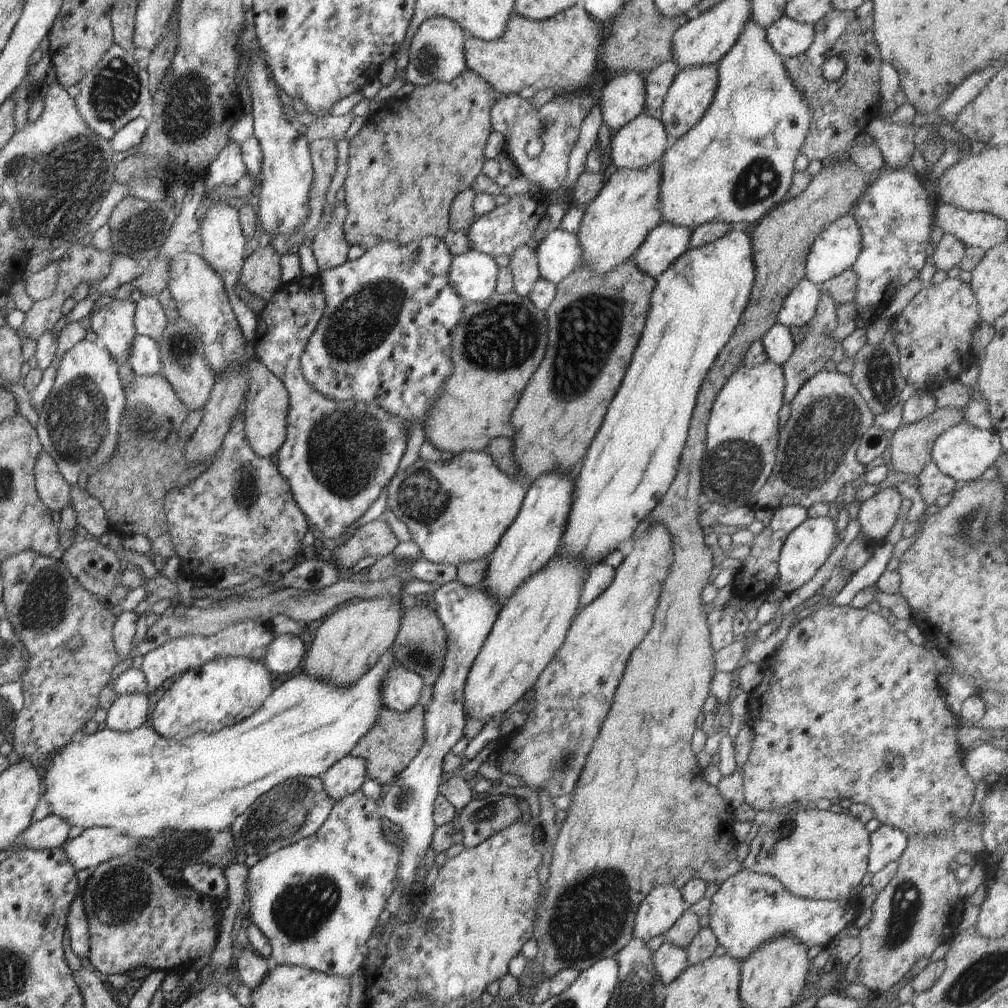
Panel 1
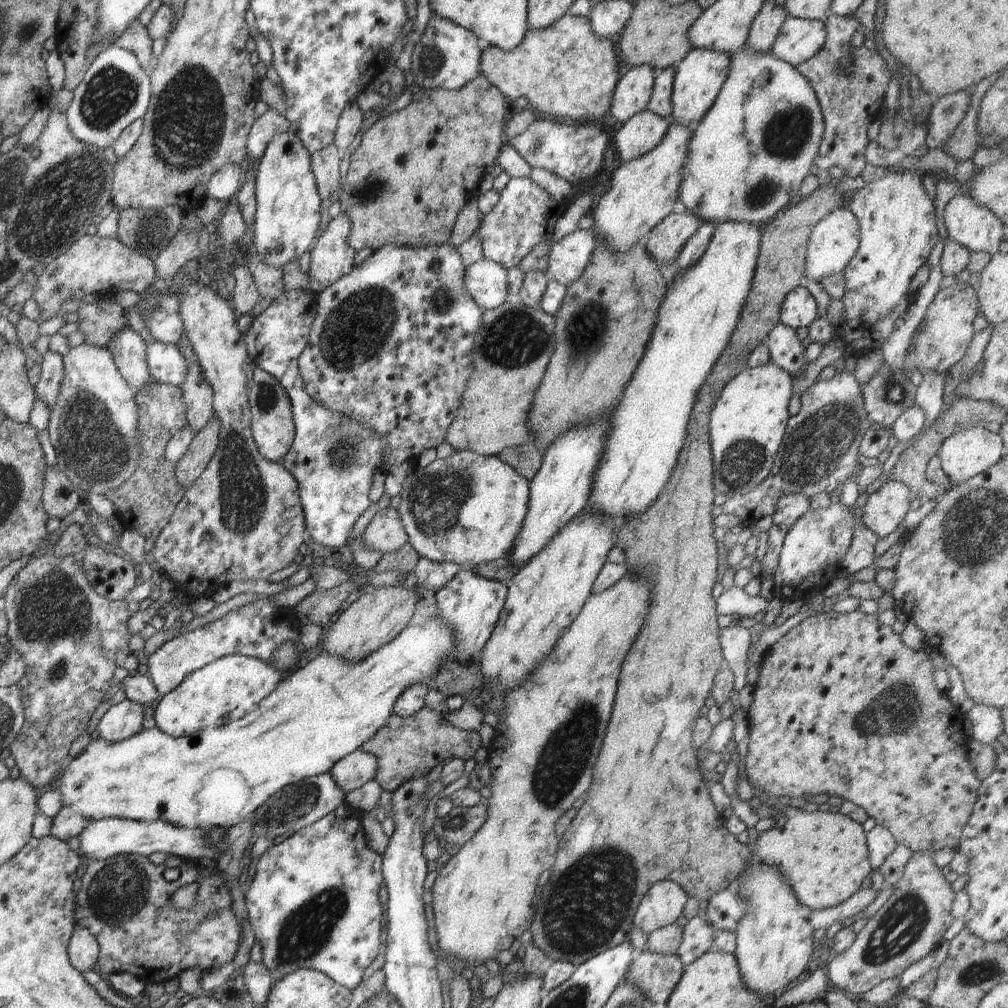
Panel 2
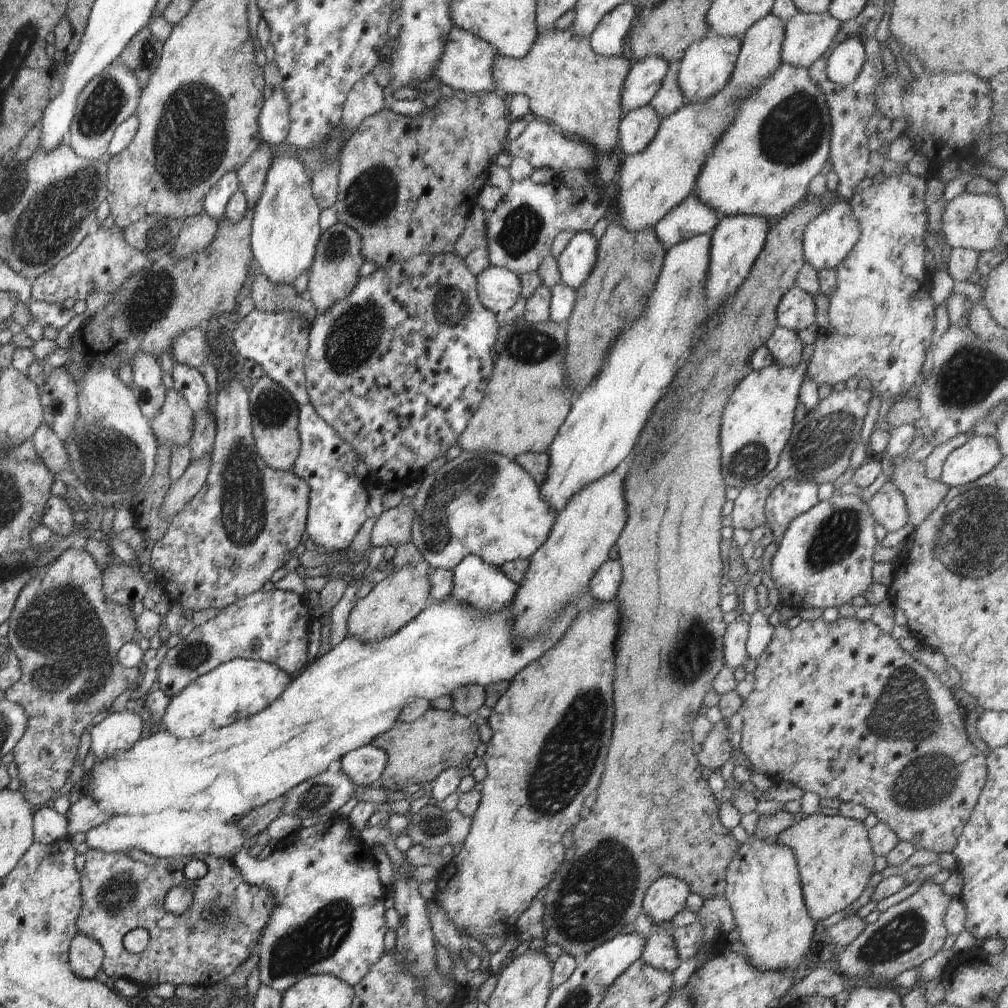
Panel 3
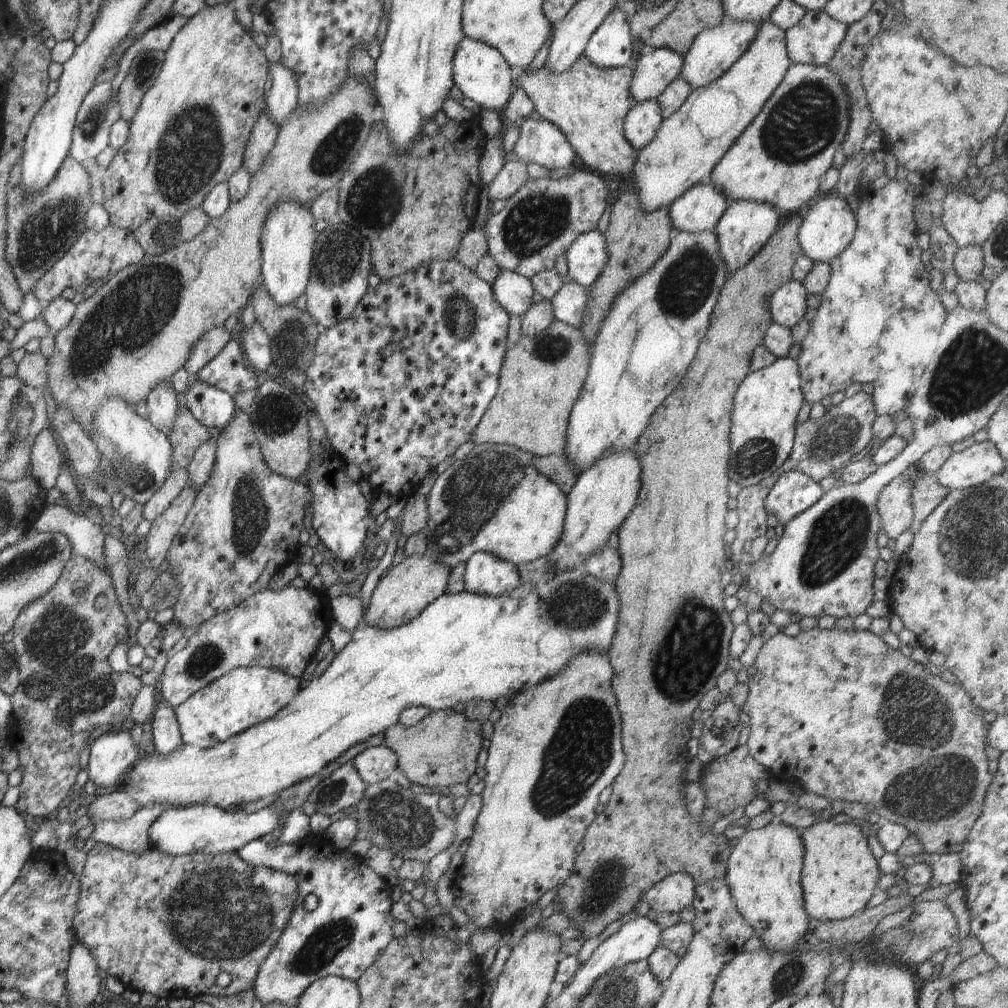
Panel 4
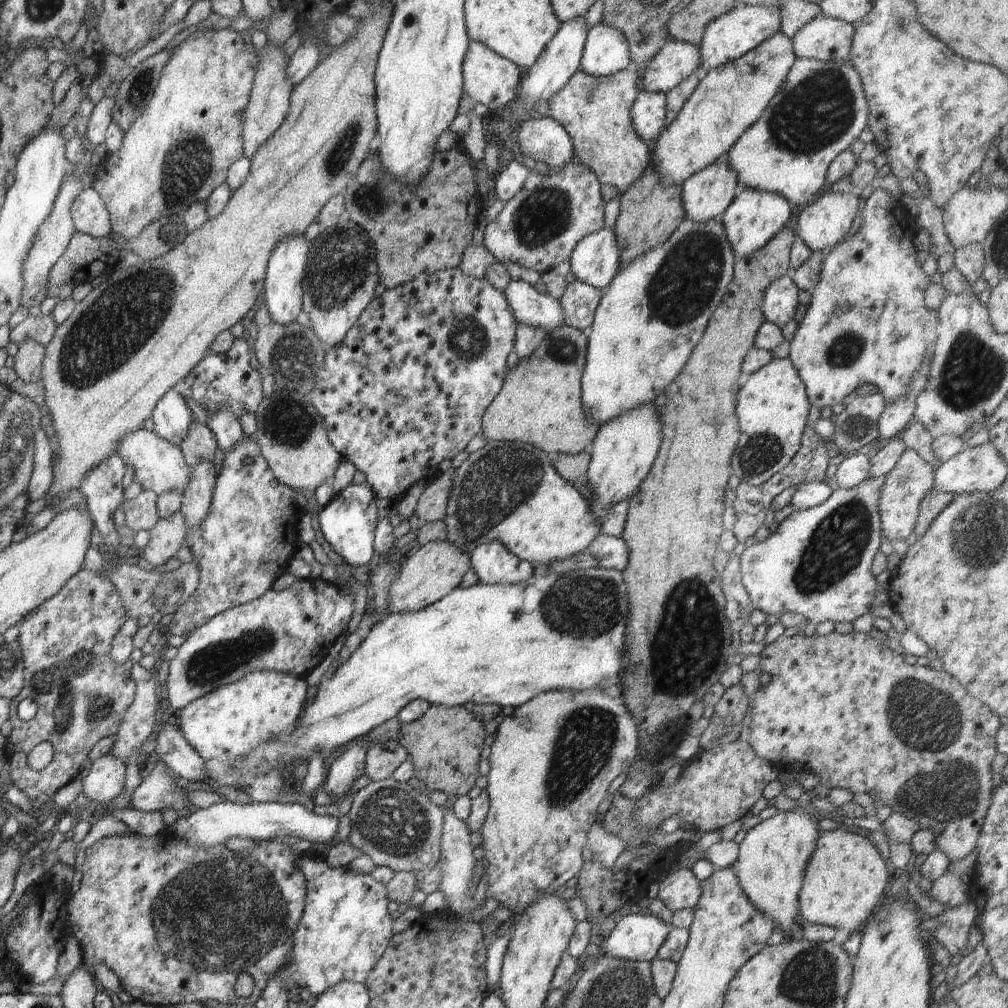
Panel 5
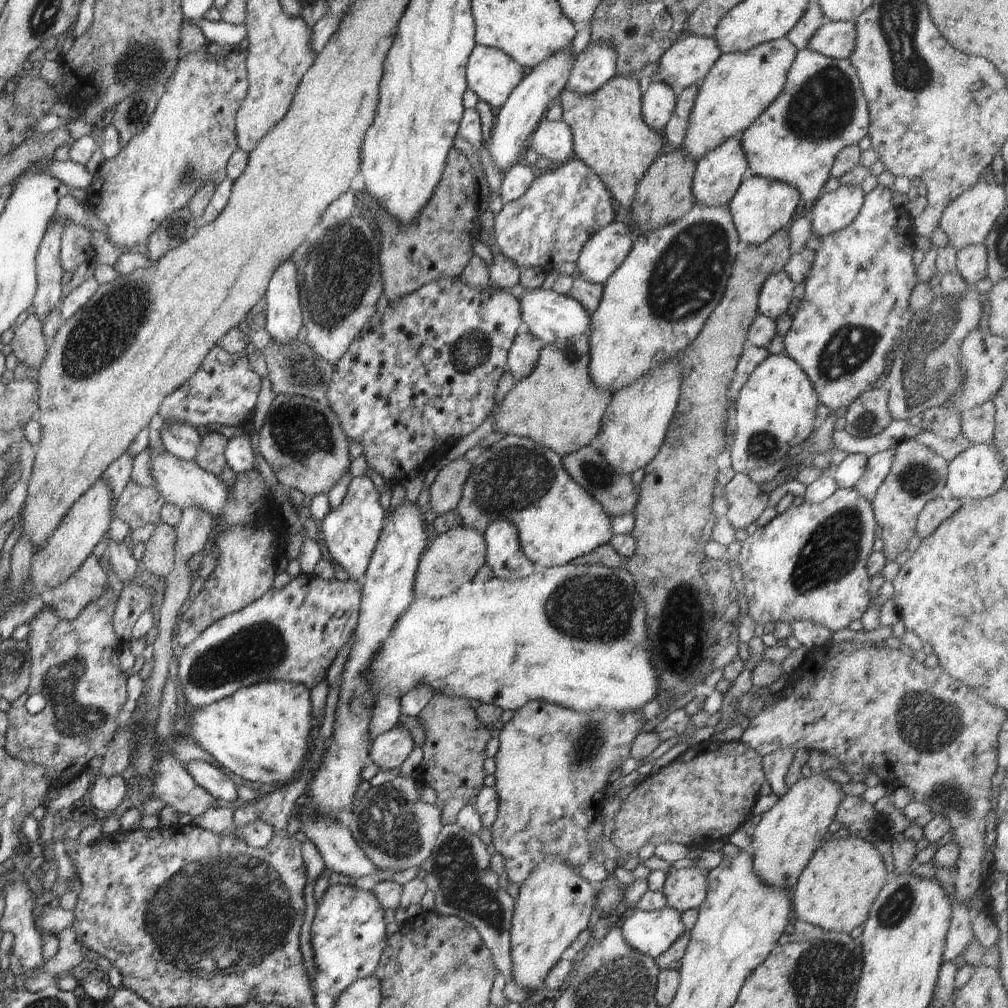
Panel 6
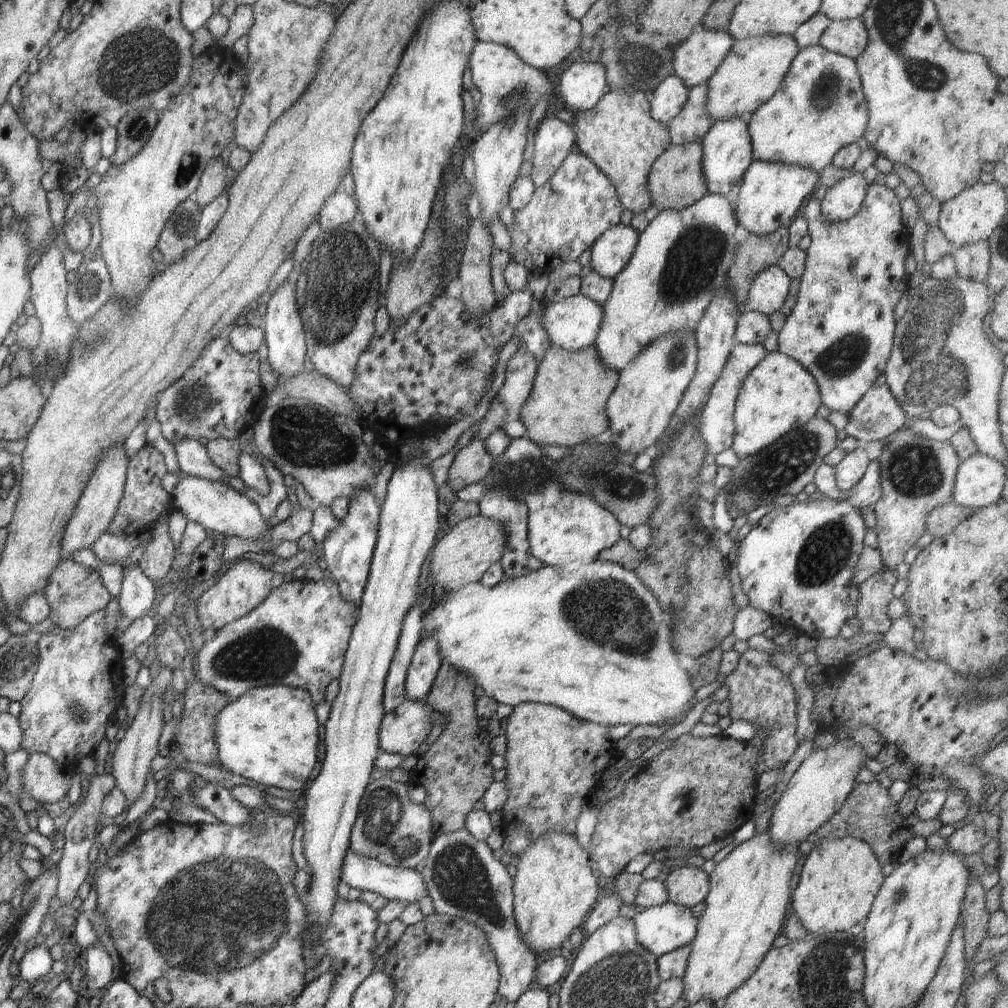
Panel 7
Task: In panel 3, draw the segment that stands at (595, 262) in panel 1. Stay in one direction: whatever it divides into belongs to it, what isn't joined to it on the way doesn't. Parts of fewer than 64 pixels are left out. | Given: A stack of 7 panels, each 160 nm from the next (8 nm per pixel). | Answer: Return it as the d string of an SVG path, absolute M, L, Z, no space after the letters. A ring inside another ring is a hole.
M772 13L755 22L742 38L741 53L726 88L706 100L684 104L674 114L661 119L654 140L641 153L627 155L621 161L617 181L620 196L613 211L619 213L619 221L624 228L636 234L654 227L663 216L694 192L705 158L717 140L721 139L725 128L733 122L745 92L753 91L782 64L784 37L784 22Z

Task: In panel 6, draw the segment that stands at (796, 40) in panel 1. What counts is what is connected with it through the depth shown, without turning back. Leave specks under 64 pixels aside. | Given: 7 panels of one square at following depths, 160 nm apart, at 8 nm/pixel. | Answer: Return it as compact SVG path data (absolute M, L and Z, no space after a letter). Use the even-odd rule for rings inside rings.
M830 21L813 32L807 48L831 59L849 59L854 52L856 27L852 21Z

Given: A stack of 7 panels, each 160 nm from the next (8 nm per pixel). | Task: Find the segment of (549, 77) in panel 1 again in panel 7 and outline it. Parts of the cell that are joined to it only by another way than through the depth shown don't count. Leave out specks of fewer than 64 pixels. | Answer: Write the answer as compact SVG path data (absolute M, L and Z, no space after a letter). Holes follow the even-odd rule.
M608 89L594 108L572 112L572 116L575 149L587 156L612 181L624 209L628 208L634 215L648 210L652 206L647 189L649 172L655 160L670 146L671 140L667 125L654 120L650 114L650 103L644 97L644 92L634 89Z

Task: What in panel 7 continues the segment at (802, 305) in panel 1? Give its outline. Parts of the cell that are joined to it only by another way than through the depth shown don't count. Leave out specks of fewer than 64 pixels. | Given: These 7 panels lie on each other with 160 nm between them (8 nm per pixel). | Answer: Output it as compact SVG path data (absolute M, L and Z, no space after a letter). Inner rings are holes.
M776 264L755 276L747 294L746 308L767 317L781 310L789 293L791 278Z

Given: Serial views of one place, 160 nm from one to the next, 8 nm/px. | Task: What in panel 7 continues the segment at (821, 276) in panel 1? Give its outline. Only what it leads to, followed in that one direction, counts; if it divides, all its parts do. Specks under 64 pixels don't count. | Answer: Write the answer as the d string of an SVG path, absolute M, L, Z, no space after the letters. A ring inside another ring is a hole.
M853 172L827 190L820 201L822 214L832 222L849 219L860 210L868 187L862 173Z

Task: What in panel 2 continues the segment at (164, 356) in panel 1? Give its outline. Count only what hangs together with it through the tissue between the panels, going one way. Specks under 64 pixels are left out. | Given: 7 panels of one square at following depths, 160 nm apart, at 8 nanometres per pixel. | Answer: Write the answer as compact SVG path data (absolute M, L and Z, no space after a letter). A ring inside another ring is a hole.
M196 355L188 362L188 372L181 386L182 398L187 414L187 426L197 433L215 412L213 407L213 390L205 379L203 368L199 365Z

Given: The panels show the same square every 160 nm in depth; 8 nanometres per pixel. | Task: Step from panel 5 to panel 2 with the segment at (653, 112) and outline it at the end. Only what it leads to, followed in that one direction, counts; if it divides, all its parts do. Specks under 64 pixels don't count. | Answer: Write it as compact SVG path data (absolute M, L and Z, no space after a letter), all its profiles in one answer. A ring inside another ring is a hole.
M648 109L631 116L614 136L620 160L630 162L656 148L666 136L669 125L669 120Z

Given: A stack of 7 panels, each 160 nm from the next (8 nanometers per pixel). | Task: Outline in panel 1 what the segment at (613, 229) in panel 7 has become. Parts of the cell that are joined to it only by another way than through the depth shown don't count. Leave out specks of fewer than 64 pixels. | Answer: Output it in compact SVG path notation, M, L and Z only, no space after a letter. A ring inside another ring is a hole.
M560 228L550 231L535 251L541 278L555 285L581 266L582 249L577 236Z

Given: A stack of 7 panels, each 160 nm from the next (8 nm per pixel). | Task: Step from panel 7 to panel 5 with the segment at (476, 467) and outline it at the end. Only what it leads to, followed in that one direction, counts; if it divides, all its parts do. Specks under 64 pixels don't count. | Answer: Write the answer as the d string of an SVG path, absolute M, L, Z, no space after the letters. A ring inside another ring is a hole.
M454 469L439 473L438 478L433 478L430 484L418 499L415 513L421 524L442 521L446 514L448 497L451 491Z

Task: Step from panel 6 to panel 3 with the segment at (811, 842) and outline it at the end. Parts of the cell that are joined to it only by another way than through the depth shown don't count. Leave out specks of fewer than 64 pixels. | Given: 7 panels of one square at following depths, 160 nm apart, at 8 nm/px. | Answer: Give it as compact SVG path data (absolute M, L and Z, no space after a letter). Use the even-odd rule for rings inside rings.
M750 836L740 845L728 865L724 897L730 905L735 927L738 928L739 940L744 944L744 956L757 969L764 972L796 969L808 954L817 922L808 914L801 888L801 878L793 850L776 842L775 839L766 838L760 841Z

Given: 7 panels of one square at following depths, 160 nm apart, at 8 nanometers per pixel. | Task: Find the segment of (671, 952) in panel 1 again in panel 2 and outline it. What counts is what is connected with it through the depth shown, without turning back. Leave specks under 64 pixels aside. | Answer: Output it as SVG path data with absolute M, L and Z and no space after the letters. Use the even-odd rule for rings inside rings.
M646 949L636 954L624 979L628 979L631 983L634 983L635 987L639 988L639 991L650 997L653 1004L655 1002L656 1004L666 1004L674 987L681 979L683 973L682 964L683 962L678 955L673 955L672 953L661 955L660 953Z

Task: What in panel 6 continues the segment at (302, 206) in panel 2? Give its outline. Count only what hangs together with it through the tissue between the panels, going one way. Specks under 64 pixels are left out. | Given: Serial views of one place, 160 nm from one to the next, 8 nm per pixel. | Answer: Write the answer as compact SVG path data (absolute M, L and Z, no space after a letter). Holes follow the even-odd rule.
M285 260L274 271L266 289L266 330L285 345L298 336L303 318L297 281L297 265Z

